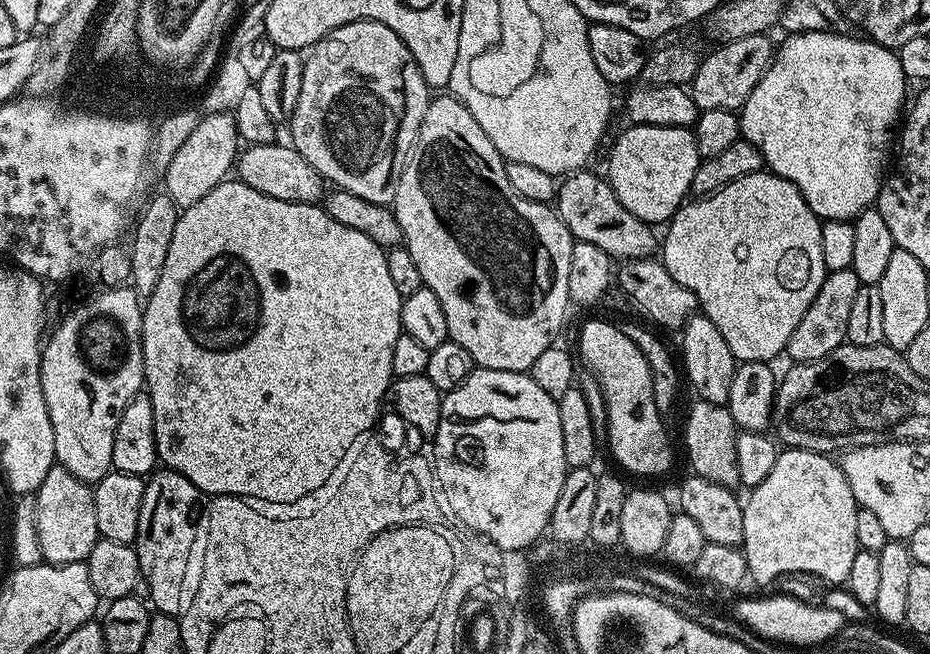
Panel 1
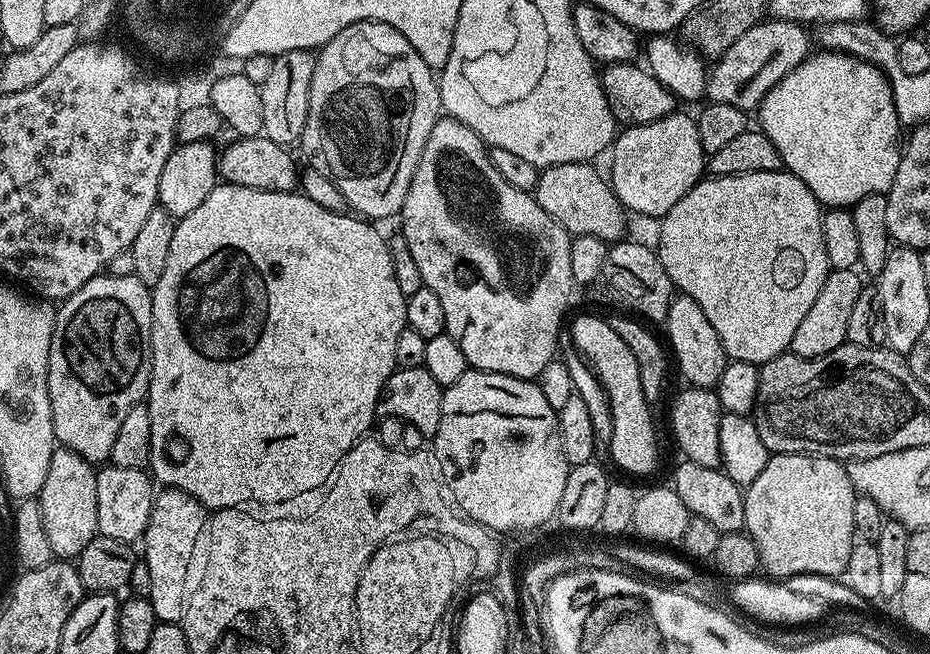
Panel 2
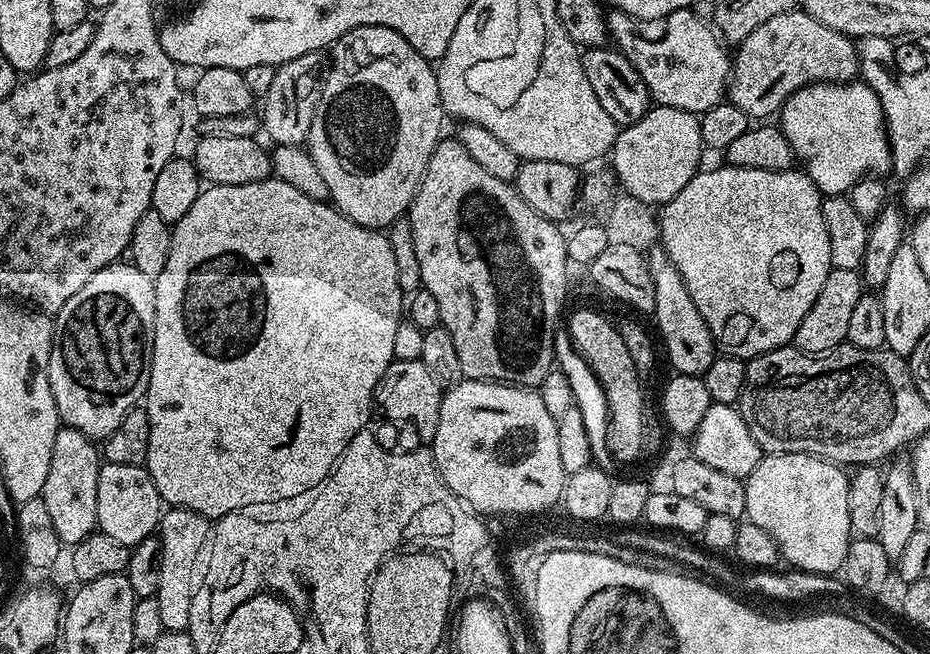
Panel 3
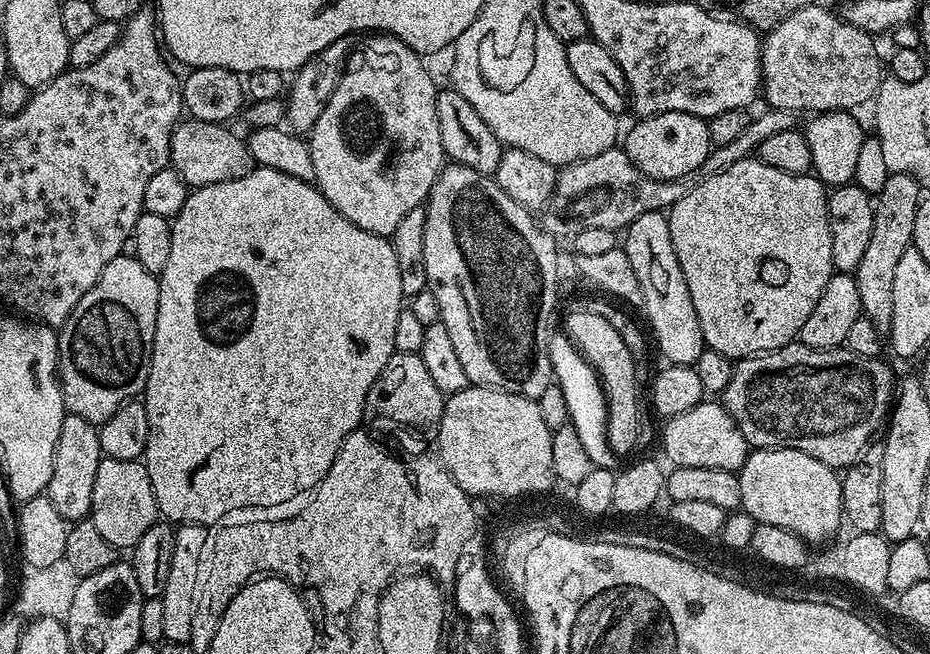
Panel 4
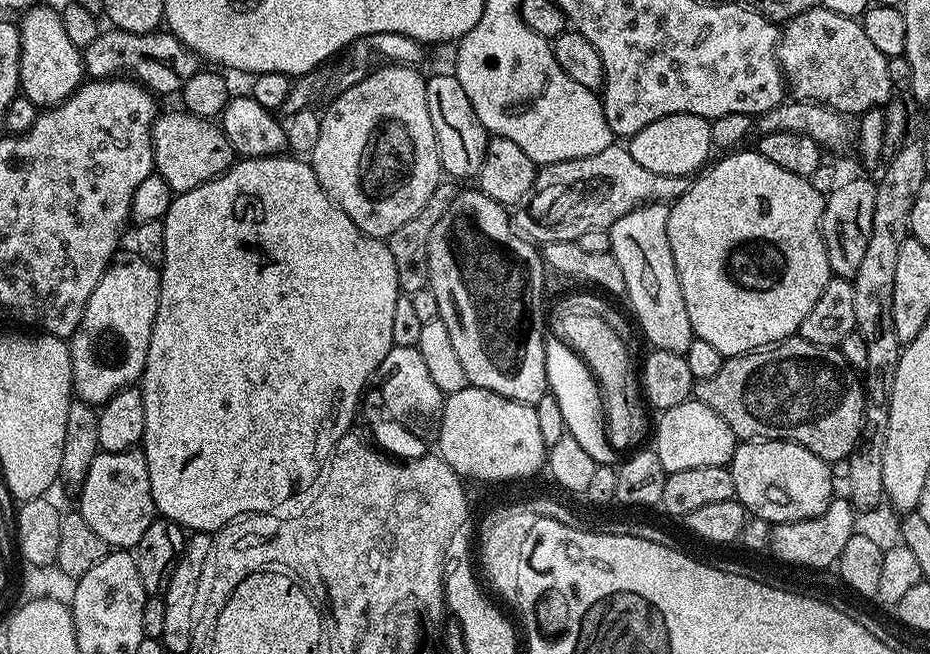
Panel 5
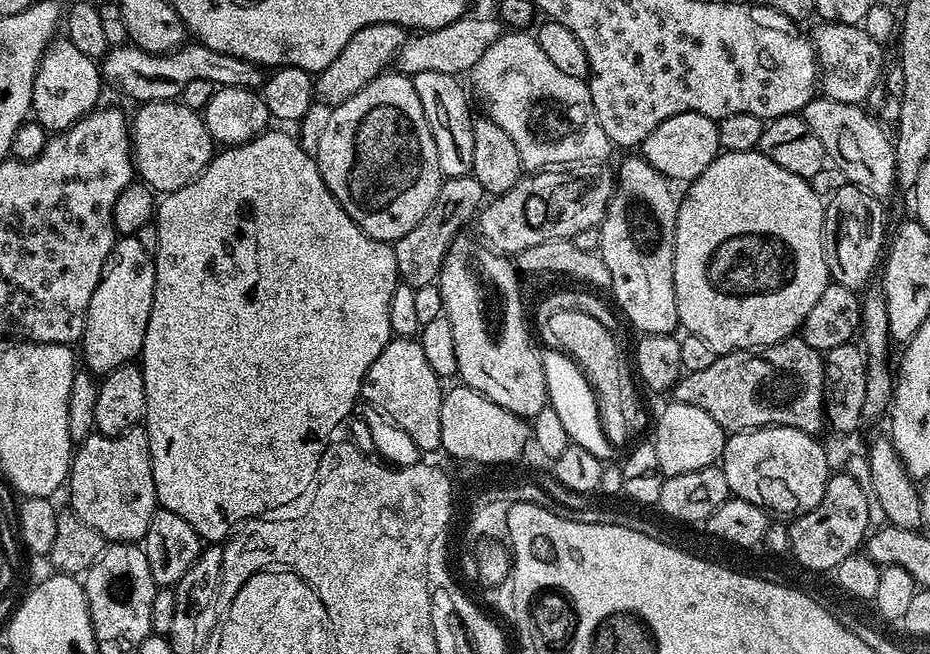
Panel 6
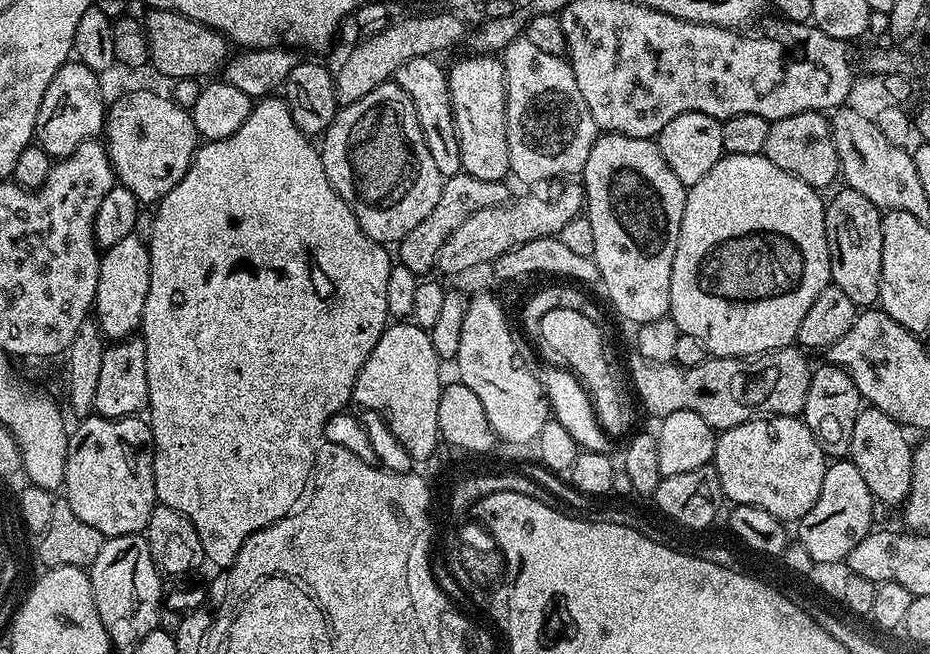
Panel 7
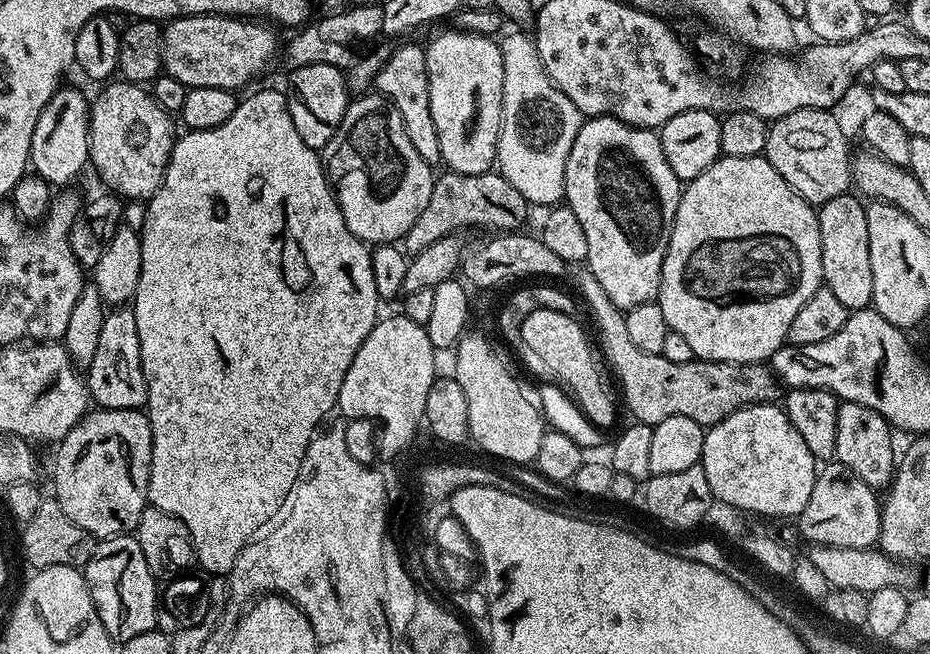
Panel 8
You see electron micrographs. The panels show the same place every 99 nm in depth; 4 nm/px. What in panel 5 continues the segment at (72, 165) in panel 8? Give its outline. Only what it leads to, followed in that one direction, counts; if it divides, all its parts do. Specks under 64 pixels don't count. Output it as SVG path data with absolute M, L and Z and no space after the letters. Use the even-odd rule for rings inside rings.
M44 2L29 8L19 21L20 29L20 92L40 109L54 108L66 98L73 96L85 83L82 50L70 42L60 12L47 8Z

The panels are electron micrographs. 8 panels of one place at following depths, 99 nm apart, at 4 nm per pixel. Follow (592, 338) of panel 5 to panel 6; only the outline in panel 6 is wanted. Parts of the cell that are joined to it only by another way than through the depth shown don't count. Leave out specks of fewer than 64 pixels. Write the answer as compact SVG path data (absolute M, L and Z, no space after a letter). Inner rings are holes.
M558 308L547 313L538 336L545 349L564 352L584 372L590 387L596 394L600 408L602 430L612 445L621 446L627 440L635 441L644 428L648 416L644 413L644 404L636 393L637 385L624 377L624 368L620 365L620 348L616 345L616 336L602 322L590 318L590 314L581 314L578 310Z

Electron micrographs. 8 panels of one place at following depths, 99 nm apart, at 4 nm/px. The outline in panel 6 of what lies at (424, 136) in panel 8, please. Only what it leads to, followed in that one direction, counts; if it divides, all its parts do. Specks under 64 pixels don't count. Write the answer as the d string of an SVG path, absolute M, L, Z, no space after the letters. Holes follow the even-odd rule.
M423 71L412 76L412 85L418 93L418 102L426 114L434 146L438 150L438 166L441 177L467 176L474 166L474 113L468 105L468 96L455 75Z

